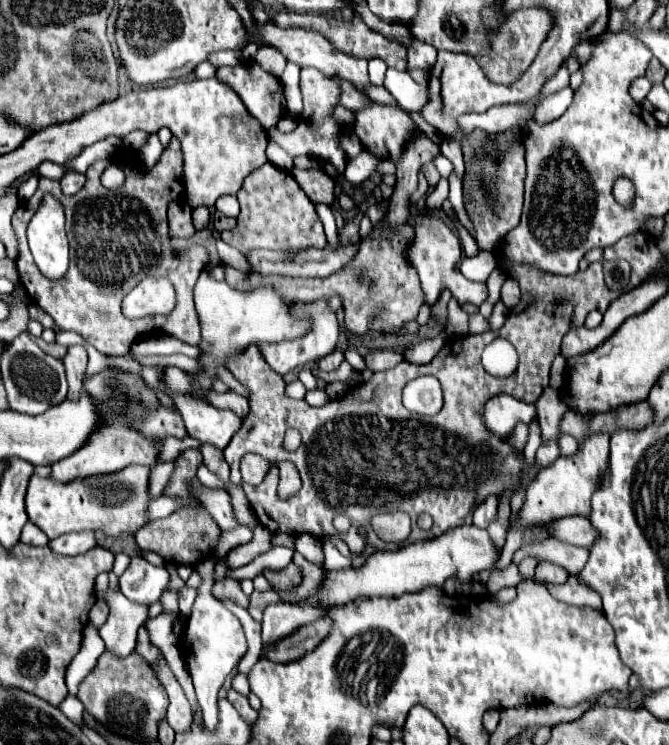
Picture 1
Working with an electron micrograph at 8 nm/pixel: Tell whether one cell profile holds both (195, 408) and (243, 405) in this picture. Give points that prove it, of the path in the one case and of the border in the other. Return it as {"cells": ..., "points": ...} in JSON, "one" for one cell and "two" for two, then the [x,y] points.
{"cells":"two","points":[[201,397],[207,400],[208,403],[213,405],[213,407],[217,407],[217,409],[230,409],[231,411],[234,411],[242,420]]}

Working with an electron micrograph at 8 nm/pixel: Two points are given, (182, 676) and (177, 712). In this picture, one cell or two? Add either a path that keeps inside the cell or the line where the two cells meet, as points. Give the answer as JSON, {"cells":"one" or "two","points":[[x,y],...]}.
{"cells":"two","points":[[164,657],[169,662],[176,681],[184,690],[194,721]]}

